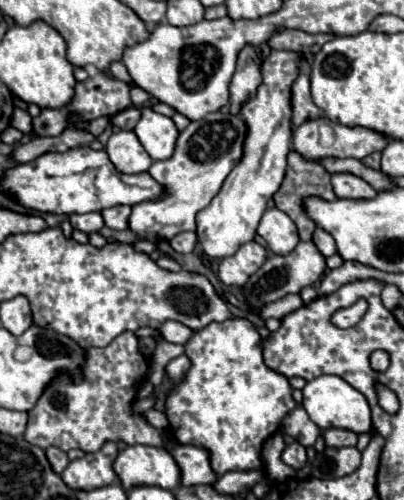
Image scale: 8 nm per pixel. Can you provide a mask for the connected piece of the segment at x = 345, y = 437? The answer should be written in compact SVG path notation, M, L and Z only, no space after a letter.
M329 428L329 430L323 430L323 440L331 448L345 448L345 446L355 446L357 444L357 434L349 432L349 430Z

